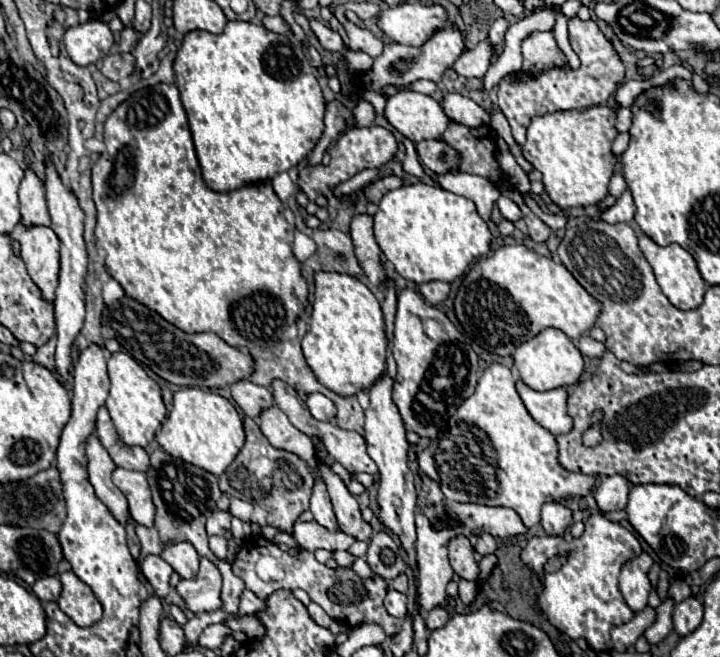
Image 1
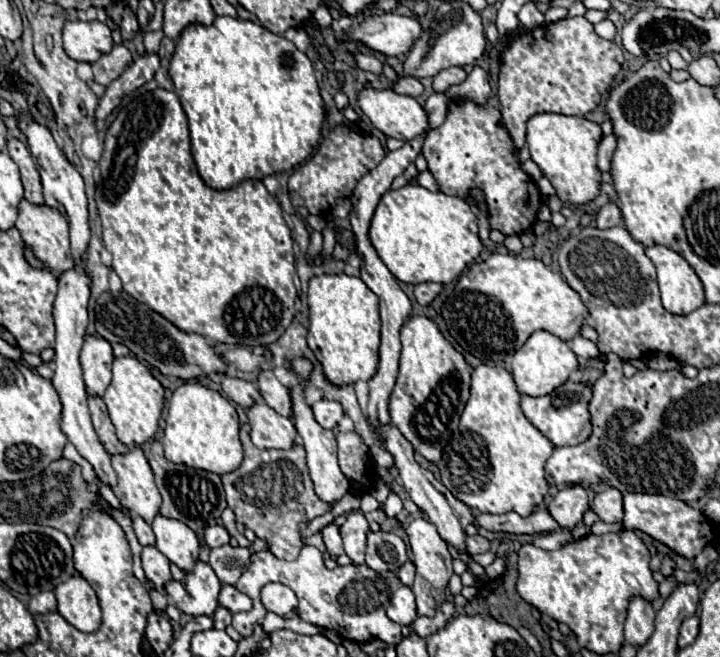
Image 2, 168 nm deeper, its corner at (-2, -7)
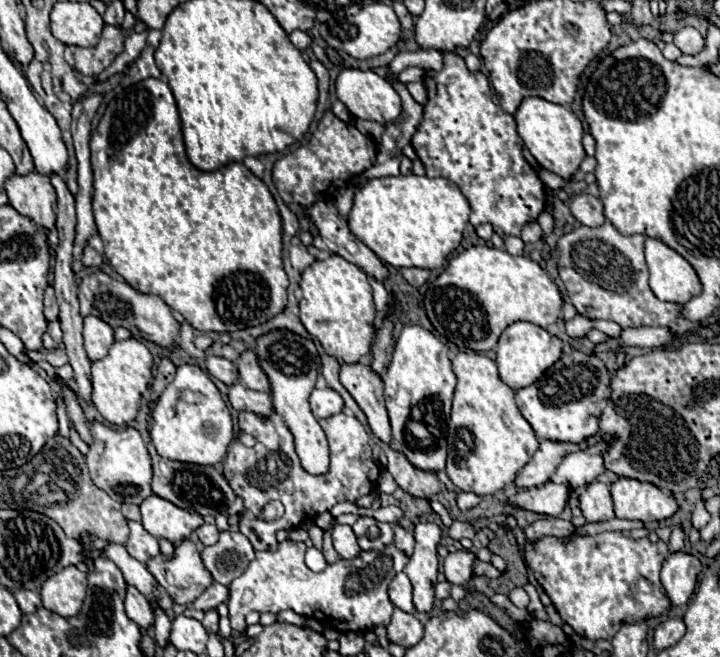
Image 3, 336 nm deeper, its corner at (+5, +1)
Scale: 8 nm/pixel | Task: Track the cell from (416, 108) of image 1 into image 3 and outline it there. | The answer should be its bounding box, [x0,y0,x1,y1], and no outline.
[336,68,402,124]

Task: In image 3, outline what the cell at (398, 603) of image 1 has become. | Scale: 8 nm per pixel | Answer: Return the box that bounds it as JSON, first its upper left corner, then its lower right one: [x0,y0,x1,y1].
[388,572,414,612]

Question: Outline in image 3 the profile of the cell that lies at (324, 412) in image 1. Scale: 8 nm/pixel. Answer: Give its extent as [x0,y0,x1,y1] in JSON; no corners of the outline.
[310,388,344,418]

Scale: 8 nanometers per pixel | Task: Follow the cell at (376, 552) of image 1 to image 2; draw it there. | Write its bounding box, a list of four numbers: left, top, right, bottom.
[367,532,407,572]

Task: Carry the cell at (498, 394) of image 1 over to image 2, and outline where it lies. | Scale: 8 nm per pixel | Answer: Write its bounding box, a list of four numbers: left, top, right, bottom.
[451,364,553,516]

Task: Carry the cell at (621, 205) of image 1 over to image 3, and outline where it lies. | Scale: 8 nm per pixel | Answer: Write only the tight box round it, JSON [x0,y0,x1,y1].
[570,194,604,226]

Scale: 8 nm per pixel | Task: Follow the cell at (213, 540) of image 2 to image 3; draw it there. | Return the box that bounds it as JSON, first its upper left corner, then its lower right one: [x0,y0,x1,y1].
[196,524,220,546]

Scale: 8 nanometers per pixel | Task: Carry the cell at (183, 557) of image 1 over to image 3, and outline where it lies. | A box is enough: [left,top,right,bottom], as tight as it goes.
[140,494,204,544]

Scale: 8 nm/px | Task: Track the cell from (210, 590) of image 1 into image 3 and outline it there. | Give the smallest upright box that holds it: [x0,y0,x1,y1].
[148,540,214,604]

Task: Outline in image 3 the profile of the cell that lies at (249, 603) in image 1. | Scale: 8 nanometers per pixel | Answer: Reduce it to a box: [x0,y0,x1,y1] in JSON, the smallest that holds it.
[192,582,228,610]

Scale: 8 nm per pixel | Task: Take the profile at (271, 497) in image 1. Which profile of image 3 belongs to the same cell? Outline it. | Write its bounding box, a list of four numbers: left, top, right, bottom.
[224,412,380,550]

